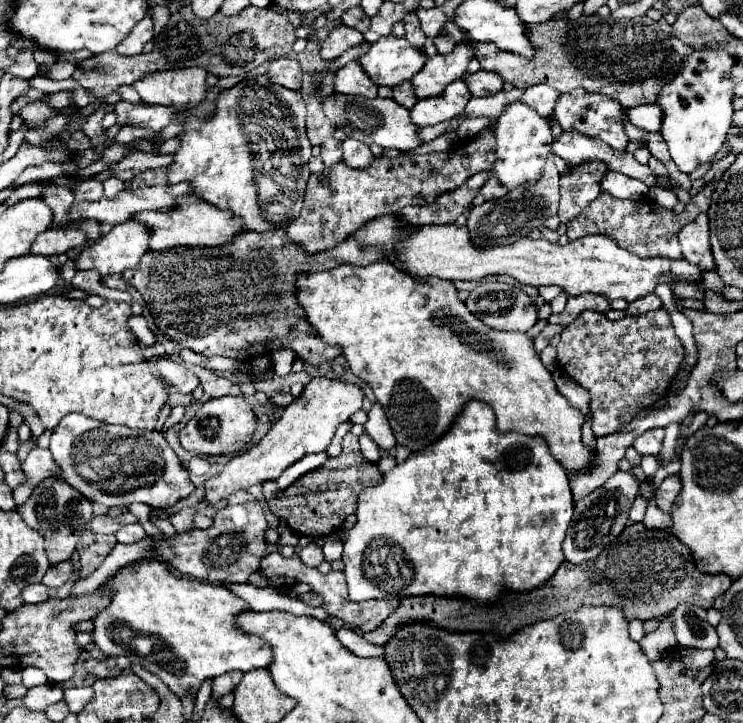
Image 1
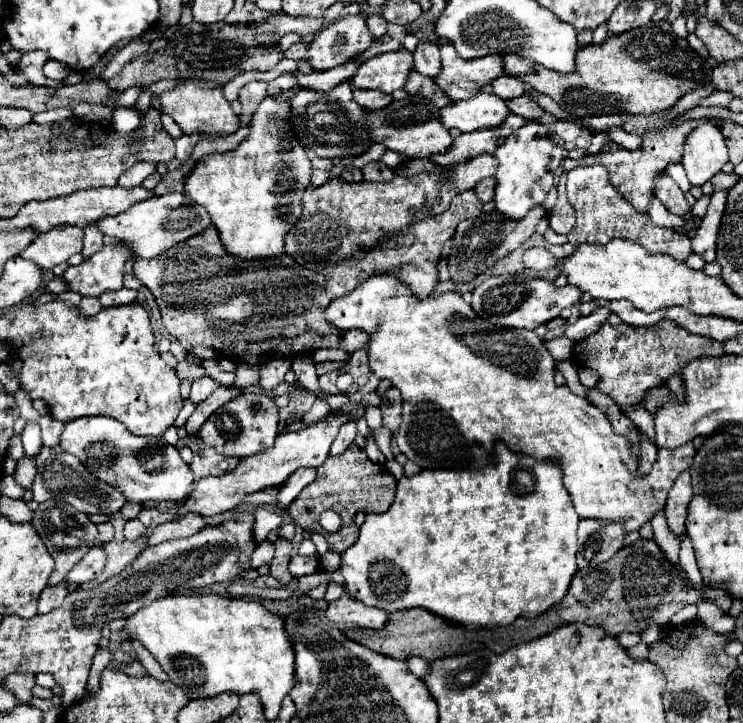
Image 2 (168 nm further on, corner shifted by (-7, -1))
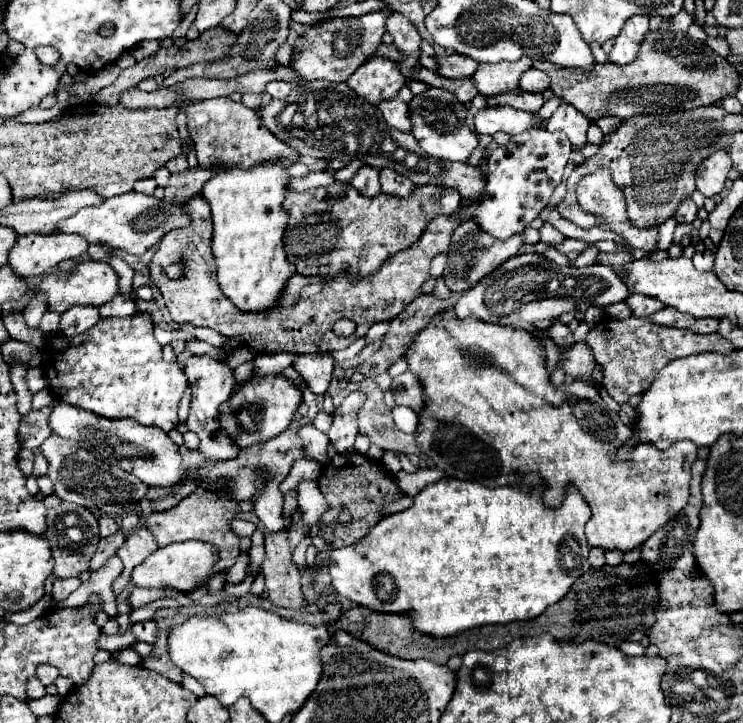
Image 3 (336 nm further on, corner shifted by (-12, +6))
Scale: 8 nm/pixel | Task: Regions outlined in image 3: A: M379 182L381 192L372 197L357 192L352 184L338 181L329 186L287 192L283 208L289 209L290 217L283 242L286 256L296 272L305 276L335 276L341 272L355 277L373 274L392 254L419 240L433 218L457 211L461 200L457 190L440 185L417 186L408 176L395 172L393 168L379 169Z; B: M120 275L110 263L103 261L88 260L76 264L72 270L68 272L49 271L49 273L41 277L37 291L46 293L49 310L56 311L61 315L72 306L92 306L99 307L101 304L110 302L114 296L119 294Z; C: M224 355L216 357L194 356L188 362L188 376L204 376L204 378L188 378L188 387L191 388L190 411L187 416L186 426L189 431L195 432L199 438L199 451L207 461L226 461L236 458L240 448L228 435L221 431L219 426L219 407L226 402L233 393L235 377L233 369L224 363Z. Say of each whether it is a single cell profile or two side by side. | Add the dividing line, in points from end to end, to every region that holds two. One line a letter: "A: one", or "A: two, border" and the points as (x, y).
A: two, border (415, 185), (406, 196), (393, 195), (381, 191)
B: one
C: one

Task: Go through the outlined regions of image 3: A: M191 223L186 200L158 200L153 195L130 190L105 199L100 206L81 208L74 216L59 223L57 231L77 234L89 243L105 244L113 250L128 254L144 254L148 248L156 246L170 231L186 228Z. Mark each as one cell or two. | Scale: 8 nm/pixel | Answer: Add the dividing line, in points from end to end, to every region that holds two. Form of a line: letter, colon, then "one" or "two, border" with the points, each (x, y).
A: one

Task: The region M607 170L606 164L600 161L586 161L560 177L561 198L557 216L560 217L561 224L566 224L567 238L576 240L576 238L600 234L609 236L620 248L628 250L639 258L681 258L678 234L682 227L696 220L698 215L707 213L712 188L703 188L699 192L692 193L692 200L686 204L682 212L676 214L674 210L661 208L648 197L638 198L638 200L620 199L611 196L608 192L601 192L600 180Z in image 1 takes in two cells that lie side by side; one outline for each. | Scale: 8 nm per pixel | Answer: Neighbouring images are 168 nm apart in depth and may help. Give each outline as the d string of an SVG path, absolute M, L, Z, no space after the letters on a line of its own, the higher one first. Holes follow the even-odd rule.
M600 161L581 162L579 166L572 168L568 174L560 177L560 200L557 216L560 217L561 224L567 224L576 215L582 213L582 210L592 203L601 193L601 184L604 174L608 170L606 164Z
M703 188L699 192L692 193L692 200L686 204L682 212L676 214L674 210L661 208L648 197L638 198L638 200L620 199L611 196L608 192L601 192L598 198L582 210L582 213L566 224L565 235L569 240L576 240L576 238L600 234L609 236L620 248L628 250L639 258L679 259L682 257L682 252L678 234L682 227L696 220L698 215L707 213L710 207L710 194L712 194L712 188Z

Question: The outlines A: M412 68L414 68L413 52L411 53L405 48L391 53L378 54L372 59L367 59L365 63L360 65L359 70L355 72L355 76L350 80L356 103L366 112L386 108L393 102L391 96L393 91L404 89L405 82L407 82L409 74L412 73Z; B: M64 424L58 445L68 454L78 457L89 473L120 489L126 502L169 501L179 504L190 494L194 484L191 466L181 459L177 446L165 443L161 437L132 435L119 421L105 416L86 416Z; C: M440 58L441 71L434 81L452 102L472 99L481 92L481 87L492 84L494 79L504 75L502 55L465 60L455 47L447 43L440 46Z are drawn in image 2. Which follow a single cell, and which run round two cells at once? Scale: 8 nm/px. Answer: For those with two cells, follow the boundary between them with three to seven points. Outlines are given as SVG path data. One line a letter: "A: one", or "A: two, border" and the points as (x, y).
A: two, border (354, 90), (356, 88), (376, 89), (390, 94)
B: one
C: one

